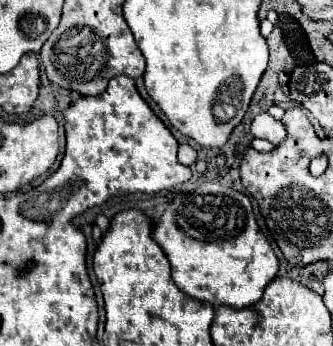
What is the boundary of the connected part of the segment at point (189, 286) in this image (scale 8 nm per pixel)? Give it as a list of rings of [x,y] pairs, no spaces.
[[[214,181],[178,195],[154,225],[152,237],[168,253],[178,289],[212,305],[250,307],[278,273],[278,257],[256,223],[250,199]]]

